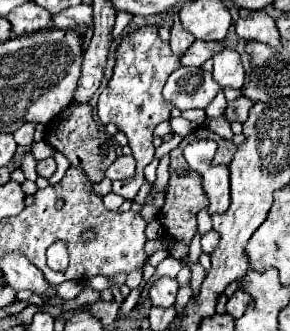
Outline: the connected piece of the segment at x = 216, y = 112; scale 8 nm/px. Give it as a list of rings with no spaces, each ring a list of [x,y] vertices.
[[[223,90],[215,96],[213,101],[205,108],[206,116],[209,118],[216,118],[224,115],[227,108],[227,100],[224,96]]]

